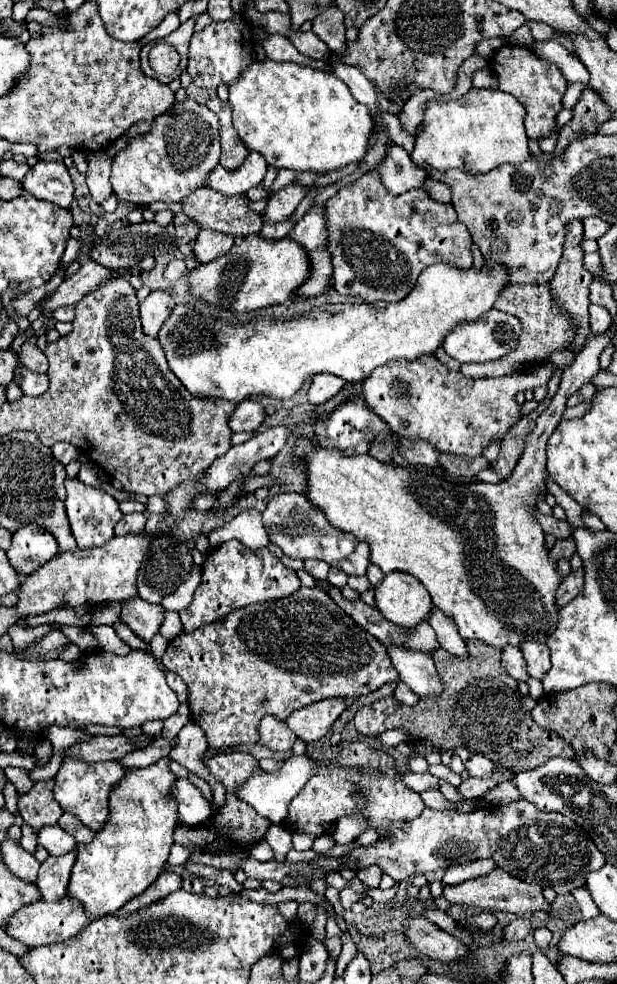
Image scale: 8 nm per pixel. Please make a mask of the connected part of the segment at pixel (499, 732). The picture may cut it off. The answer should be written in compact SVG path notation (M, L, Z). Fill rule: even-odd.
M470 640L466 646L470 652L470 658L466 658L466 660L460 660L444 650L432 652L436 672L442 680L442 692L436 698L420 698L412 708L400 704L396 698L384 698L384 700L370 704L370 706L362 706L354 718L356 730L366 736L376 736L376 734L382 734L390 728L402 728L402 730L406 730L408 736L412 736L412 738L408 738L408 742L410 740L430 742L430 744L434 744L438 748L446 748L446 750L464 746L474 754L484 754L492 762L512 762L514 772L532 770L532 768L542 766L546 760L556 758L556 756L574 758L574 750L566 744L564 738L560 738L558 734L554 734L550 730L536 726L536 722L530 716L532 708L536 706L536 700L532 700L530 696L524 698L518 692L518 682L514 678L510 678L508 672L500 664L500 650L486 646L480 640Z

